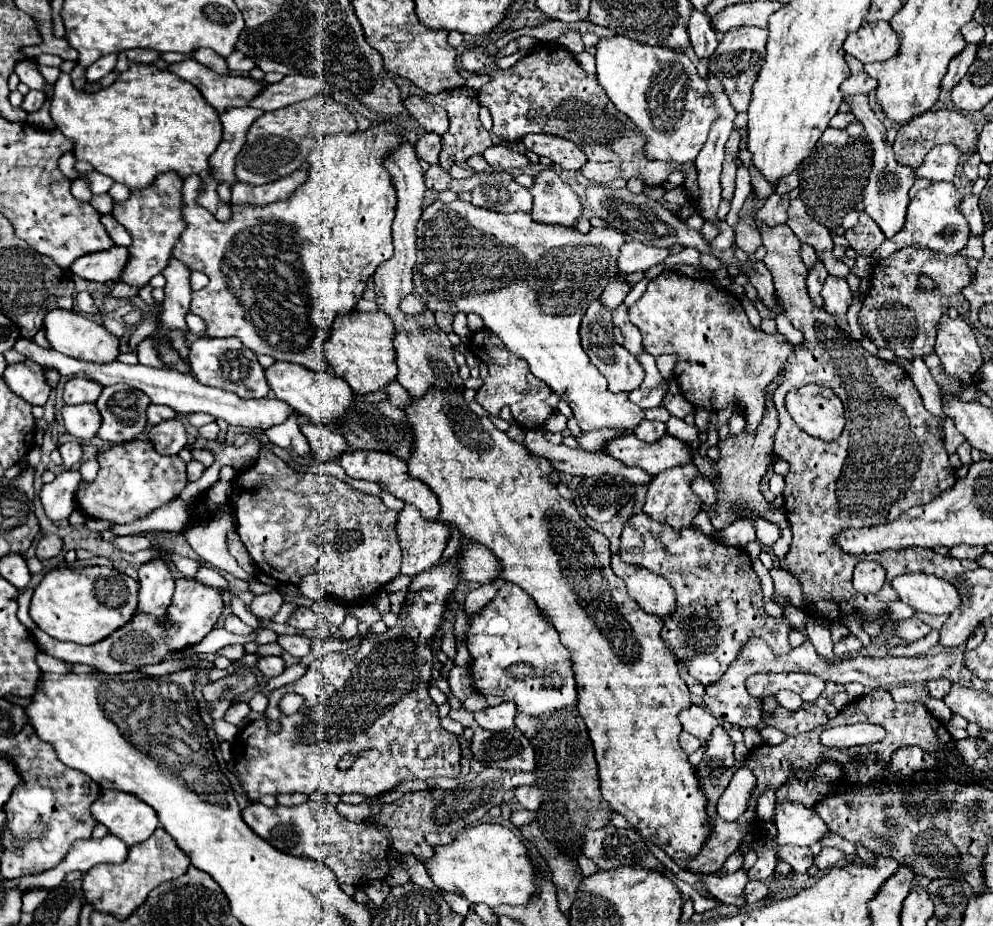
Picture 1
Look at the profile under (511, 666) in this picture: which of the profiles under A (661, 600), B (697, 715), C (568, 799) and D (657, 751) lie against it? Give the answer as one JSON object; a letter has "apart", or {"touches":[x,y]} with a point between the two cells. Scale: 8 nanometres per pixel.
{"A":"apart","B":"apart","C":{"touches":[545,713]},"D":{"touches":[571,659]}}

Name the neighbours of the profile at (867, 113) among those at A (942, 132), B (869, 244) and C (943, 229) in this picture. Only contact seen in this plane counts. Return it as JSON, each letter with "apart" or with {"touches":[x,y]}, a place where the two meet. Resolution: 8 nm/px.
{"A":{"touches":[898,161]},"B":{"touches":[875,223]},"C":{"touches":[904,220]}}

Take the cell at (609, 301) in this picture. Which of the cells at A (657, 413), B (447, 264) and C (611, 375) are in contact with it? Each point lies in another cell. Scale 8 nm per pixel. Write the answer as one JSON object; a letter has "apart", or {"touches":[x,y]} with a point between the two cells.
{"A":"apart","B":{"touches":[607,284]},"C":{"touches":[602,305]}}

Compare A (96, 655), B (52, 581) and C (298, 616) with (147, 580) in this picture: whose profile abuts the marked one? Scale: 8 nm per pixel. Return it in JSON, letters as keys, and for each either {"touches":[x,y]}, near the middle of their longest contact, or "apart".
{"A":{"touches":[171,598]},"B":{"touches":[137,594]},"C":"apart"}

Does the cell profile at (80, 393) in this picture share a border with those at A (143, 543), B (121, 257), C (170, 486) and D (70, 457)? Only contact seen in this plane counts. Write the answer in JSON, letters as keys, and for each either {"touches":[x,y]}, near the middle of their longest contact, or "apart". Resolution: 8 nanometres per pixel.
{"A":"apart","B":"apart","C":"apart","D":"apart"}

